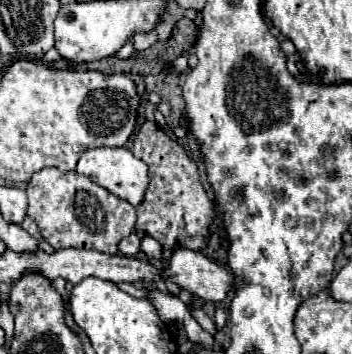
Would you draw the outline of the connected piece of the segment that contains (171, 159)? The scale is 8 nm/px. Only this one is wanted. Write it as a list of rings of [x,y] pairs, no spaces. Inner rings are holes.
[[[145,122],[141,126],[131,152],[149,166],[149,188],[145,192],[145,200],[137,206],[137,232],[153,236],[163,246],[191,248],[197,252],[205,250],[211,238],[209,226],[215,220],[215,210],[203,184],[199,182],[197,164],[175,140],[159,130],[155,122]]]

